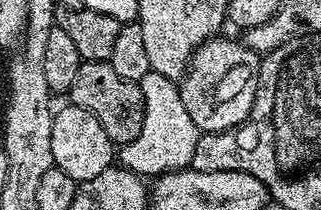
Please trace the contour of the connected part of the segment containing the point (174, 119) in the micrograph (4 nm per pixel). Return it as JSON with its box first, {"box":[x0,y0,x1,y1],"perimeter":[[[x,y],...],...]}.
{"box":[118,70,202,177],"perimeter":[[[150,70],[139,81],[144,94],[144,120],[142,129],[134,141],[123,144],[118,151],[119,166],[141,177],[164,175],[181,166],[180,159],[190,161],[194,157],[194,145],[198,145],[202,132],[194,125],[186,105],[182,105],[179,86],[162,73]]]}

